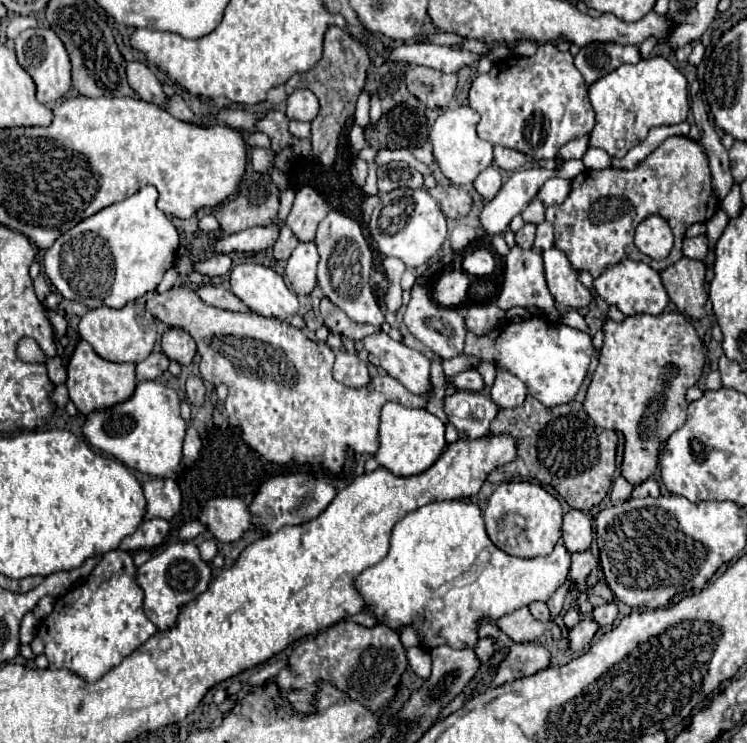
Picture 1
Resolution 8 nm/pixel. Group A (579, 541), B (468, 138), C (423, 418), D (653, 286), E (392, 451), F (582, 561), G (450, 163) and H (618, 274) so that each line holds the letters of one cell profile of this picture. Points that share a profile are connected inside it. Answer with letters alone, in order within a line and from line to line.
A
B G
C E
D H
F

